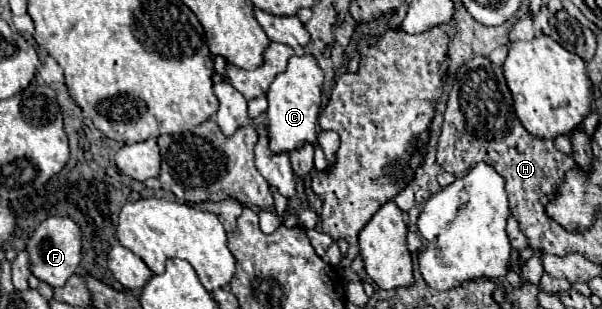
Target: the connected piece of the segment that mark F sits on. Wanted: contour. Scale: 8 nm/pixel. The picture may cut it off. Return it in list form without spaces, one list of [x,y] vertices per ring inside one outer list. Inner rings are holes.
[[[51,216],[43,220],[33,236],[27,242],[27,252],[31,254],[31,272],[37,276],[41,282],[47,282],[53,288],[65,286],[69,276],[75,274],[77,264],[81,260],[81,232],[79,226],[71,218],[61,218],[61,216]]]

